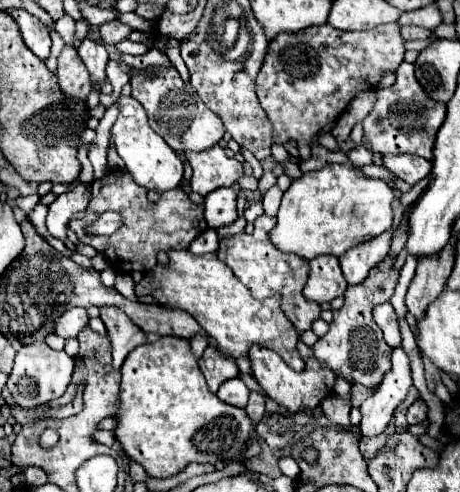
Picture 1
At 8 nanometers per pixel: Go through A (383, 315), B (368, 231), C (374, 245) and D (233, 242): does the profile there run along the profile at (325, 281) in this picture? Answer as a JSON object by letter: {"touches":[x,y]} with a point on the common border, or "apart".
{"A":"apart","B":{"touches":[324,254]},"C":{"touches":[342,272]},"D":{"touches":[305,285]}}

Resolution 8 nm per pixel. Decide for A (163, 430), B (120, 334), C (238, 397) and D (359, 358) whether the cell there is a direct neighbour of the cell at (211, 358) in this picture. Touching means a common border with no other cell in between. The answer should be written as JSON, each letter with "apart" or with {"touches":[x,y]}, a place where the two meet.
{"A":{"touches":[205,378]},"B":"apart","C":{"touches":[224,382]},"D":"apart"}

